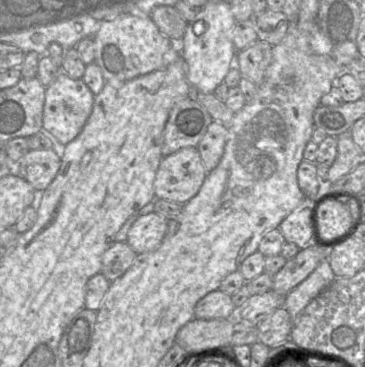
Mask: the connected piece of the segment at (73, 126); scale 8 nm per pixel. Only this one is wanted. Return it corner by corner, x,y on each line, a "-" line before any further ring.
60,71
55,80
46,87
43,111
43,131
52,137
59,147
73,141
87,122
95,95
82,79
74,79

